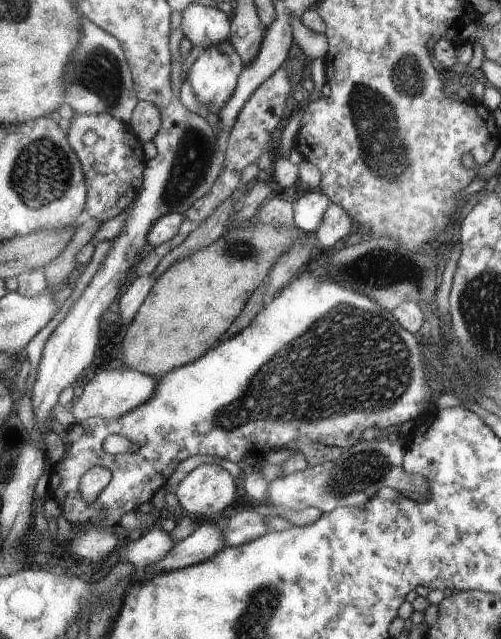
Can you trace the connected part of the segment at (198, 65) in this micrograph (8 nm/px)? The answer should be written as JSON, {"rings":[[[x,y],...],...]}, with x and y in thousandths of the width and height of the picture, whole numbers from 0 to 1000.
{"rings":[[[455,63],[447,67],[431,67],[419,70],[403,80],[403,86],[383,99],[373,125],[387,142],[387,149],[395,152],[399,161],[415,161],[419,164],[417,175],[433,175],[451,160],[465,152],[467,142],[473,141],[475,122],[481,121],[487,108],[489,94],[475,86],[473,75]]]}

